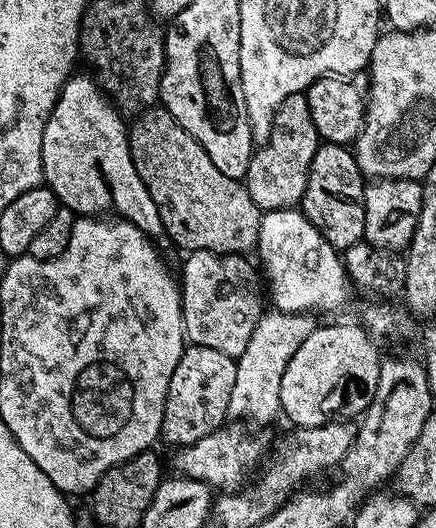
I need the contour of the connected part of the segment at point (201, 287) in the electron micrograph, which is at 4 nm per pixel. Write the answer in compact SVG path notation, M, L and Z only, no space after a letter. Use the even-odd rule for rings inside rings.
M193 251L186 256L181 275L181 298L183 300L183 334L188 344L197 347L217 349L230 359L238 359L257 329L257 321L265 310L265 283L261 271L254 262L250 263L247 255L219 255L216 252Z

